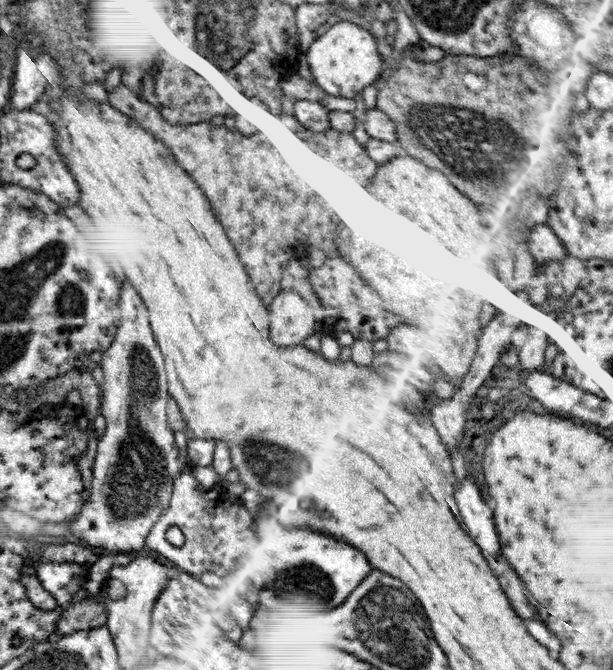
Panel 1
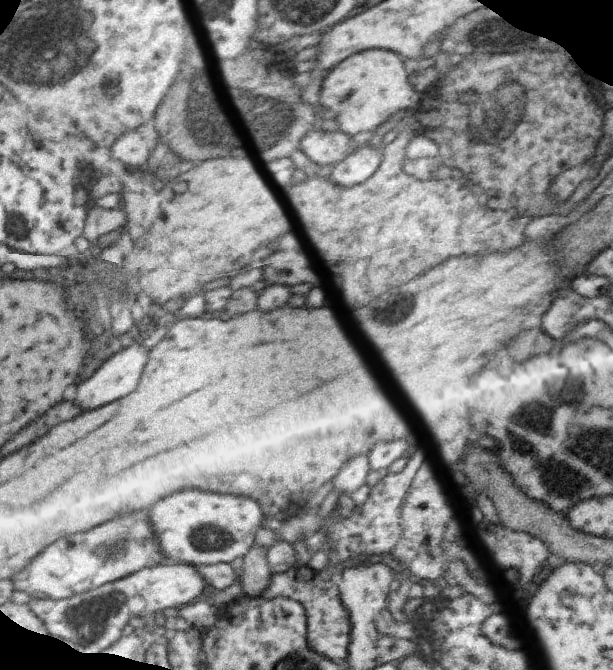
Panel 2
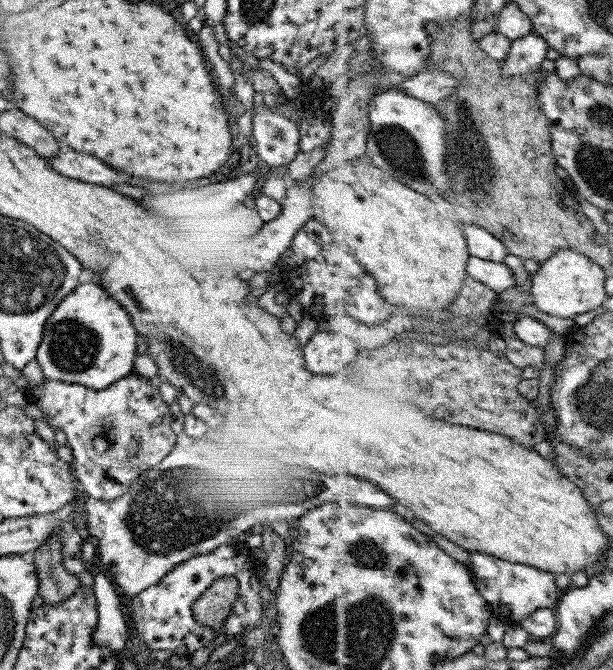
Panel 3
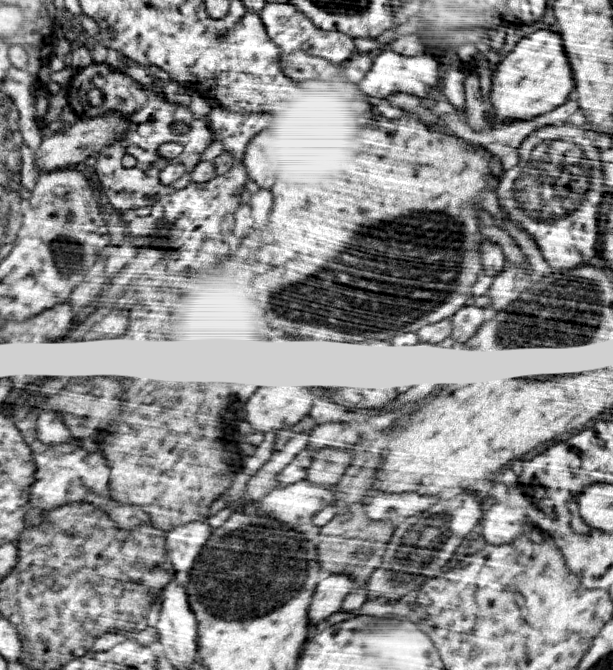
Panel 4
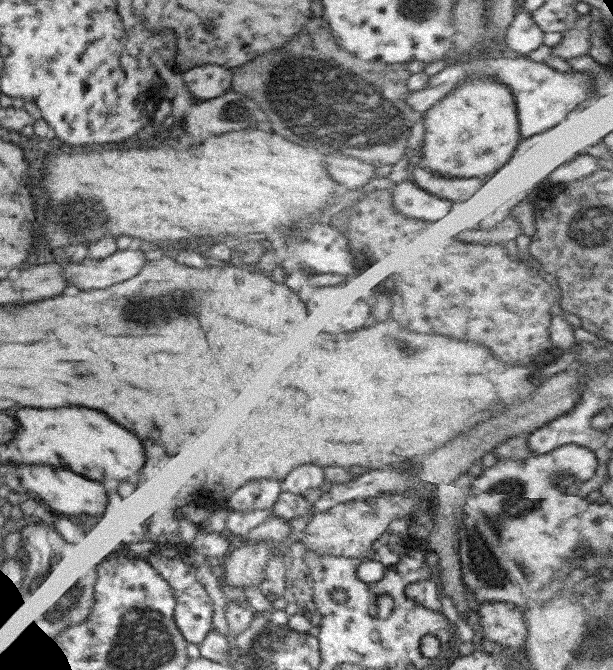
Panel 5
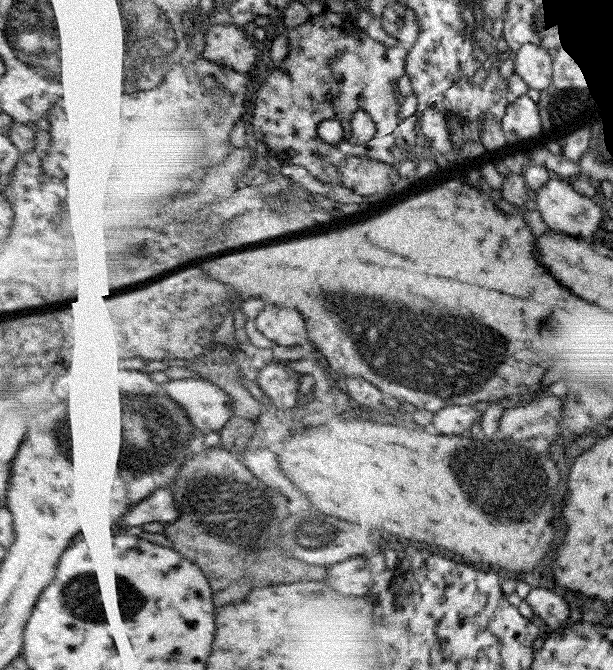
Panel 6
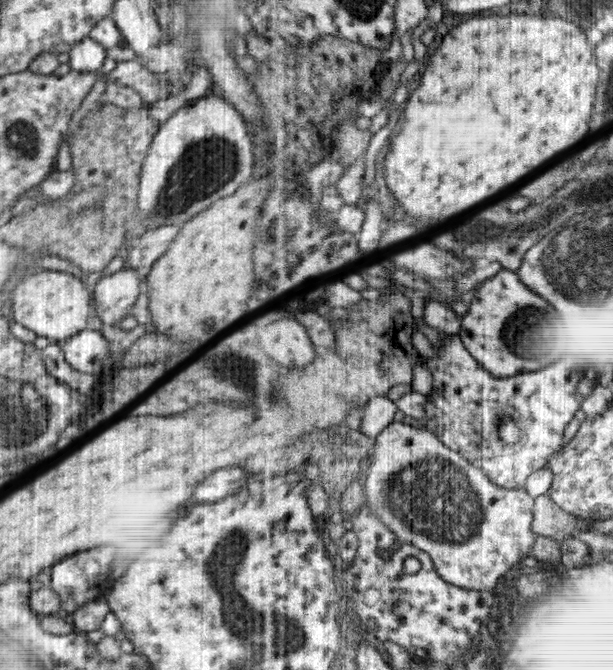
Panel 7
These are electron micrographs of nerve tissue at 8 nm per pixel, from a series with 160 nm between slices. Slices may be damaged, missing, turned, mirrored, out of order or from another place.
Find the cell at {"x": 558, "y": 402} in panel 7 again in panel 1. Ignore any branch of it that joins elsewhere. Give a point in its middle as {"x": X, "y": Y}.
{"x": 217, "y": 530}

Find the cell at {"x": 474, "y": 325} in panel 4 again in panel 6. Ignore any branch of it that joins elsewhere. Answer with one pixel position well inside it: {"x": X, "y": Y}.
{"x": 458, "y": 419}

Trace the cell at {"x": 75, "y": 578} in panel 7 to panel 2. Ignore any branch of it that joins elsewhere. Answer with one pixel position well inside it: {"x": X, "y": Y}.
{"x": 572, "y": 307}

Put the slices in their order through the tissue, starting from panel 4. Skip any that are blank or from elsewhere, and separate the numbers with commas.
4, 6, 5, 2, 1, 3, 7

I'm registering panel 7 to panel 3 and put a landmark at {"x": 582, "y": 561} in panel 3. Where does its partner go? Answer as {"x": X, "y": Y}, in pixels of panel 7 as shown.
{"x": 16, "y": 540}

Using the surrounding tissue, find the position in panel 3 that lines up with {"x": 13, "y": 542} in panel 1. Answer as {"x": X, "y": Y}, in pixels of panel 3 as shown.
{"x": 131, "y": 640}

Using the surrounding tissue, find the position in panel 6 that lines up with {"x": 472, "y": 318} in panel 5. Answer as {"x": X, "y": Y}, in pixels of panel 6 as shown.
{"x": 159, "y": 291}

